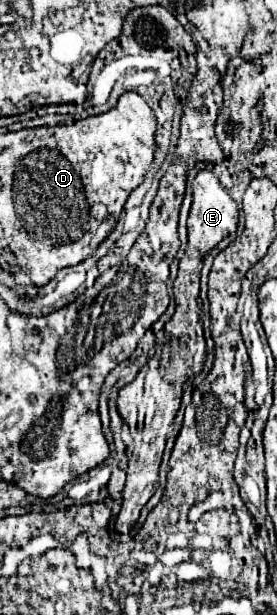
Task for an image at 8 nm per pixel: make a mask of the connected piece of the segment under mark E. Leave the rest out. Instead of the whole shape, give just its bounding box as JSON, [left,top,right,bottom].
[115,171,237,533]

